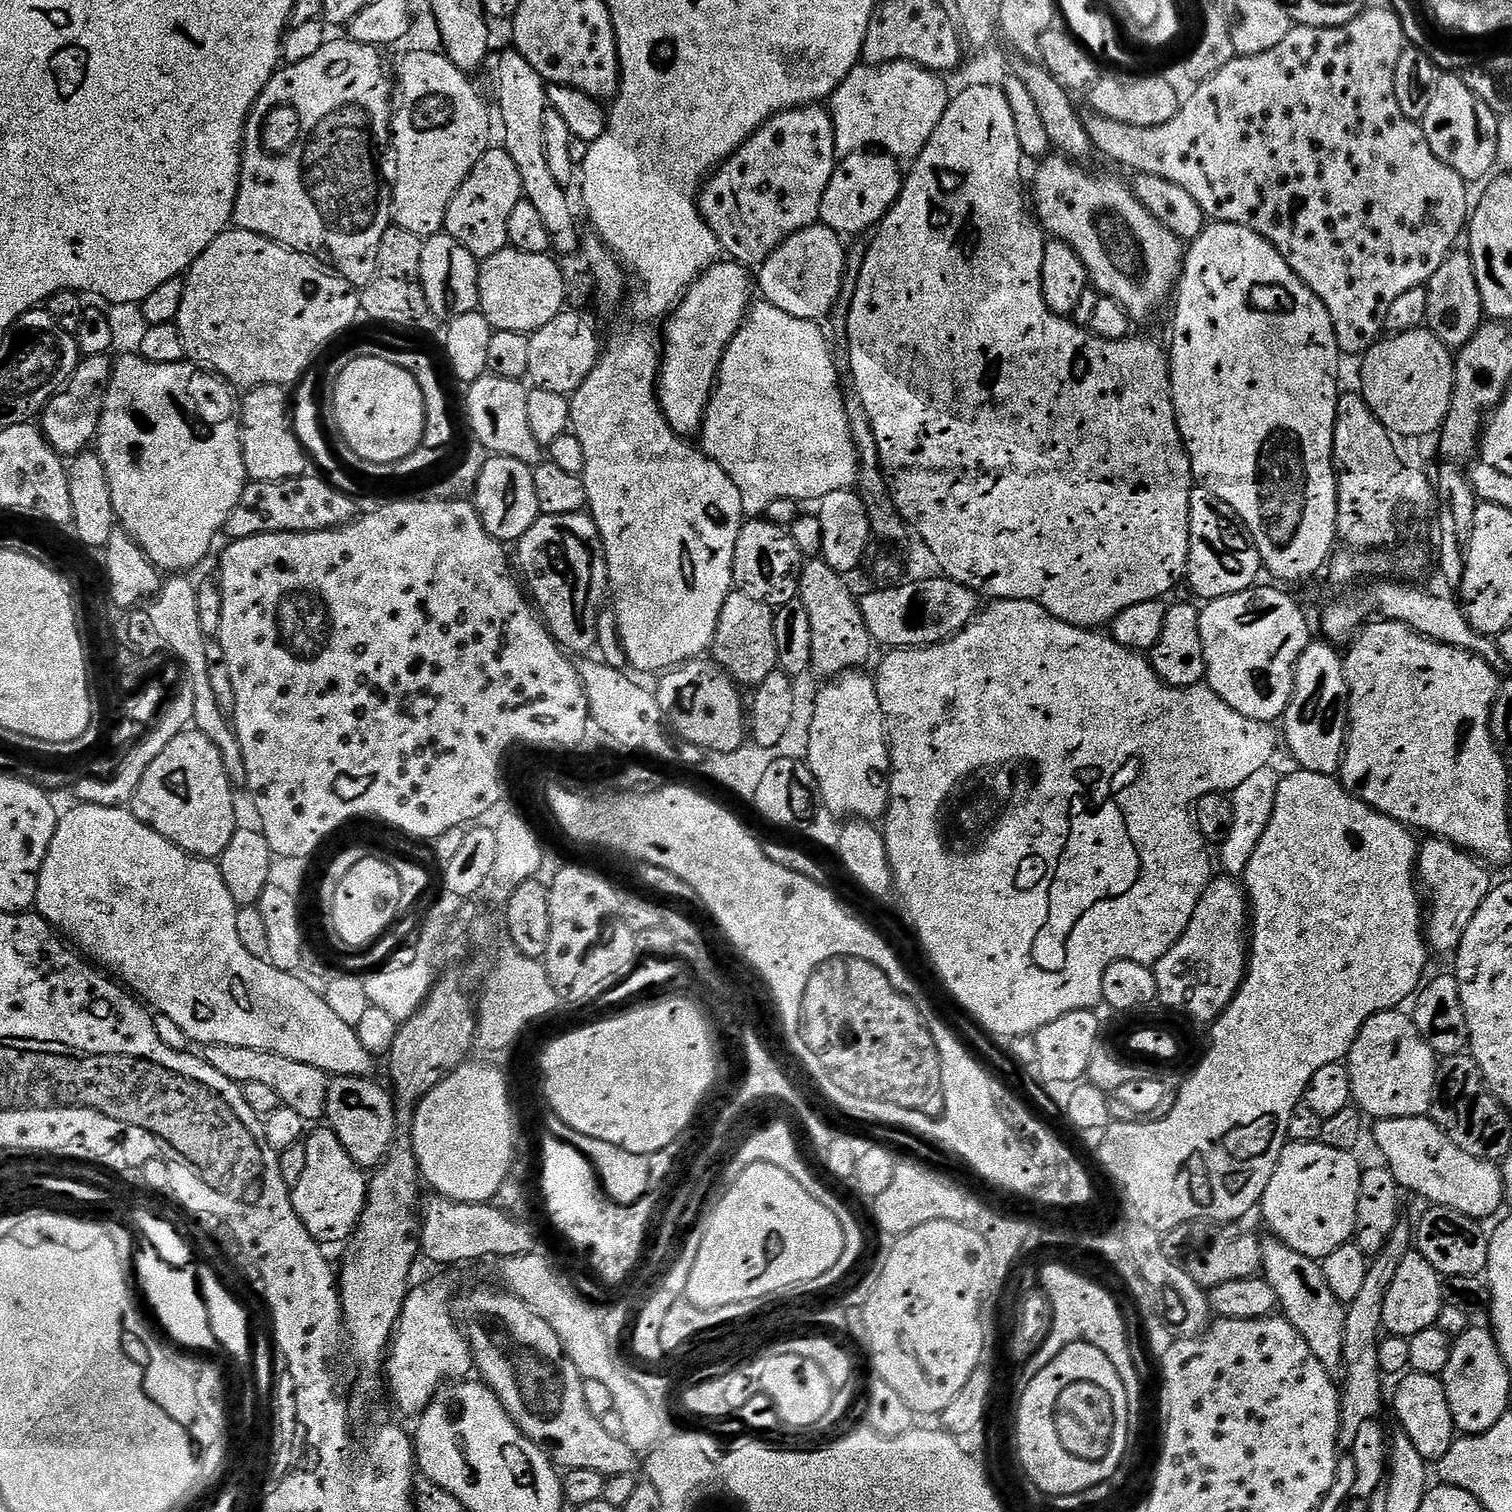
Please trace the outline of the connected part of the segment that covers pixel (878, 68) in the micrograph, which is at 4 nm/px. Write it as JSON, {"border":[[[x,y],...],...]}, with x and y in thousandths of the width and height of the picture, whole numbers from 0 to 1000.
{"border":[[[595,40],[591,42],[580,42],[579,44],[567,44],[554,57],[554,60],[549,64],[550,80],[553,82],[553,99],[556,104],[569,99],[589,99],[593,104],[605,104],[615,94],[615,89],[623,81],[623,75],[626,75],[628,60],[624,56],[625,51],[614,46],[608,45],[606,42],[601,42]]]}

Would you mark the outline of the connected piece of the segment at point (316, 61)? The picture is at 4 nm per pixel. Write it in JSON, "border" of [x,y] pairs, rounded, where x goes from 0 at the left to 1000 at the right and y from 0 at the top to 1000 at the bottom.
{"border":[[[231,25],[227,26],[222,26],[220,29],[220,27],[215,28],[206,38],[186,44],[177,52],[177,56],[170,65],[167,75],[164,76],[164,83],[161,85],[161,100],[159,106],[159,125],[156,132],[155,148],[157,151],[167,153],[200,169],[214,173],[218,178],[222,179],[235,189],[243,189],[246,187],[246,184],[249,181],[249,169],[253,157],[255,152],[261,148],[260,122],[257,120],[256,122],[253,115],[251,114],[251,105],[253,104],[254,98],[255,101],[259,91],[261,53],[257,46],[257,48],[254,46],[254,42],[251,40],[252,35],[249,32],[245,32],[243,29],[235,29]]]}

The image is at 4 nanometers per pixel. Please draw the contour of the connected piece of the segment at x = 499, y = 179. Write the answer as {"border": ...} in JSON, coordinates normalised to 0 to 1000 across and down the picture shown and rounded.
{"border":[[[323,97],[323,101],[316,107],[316,110],[313,110],[313,112],[310,116],[308,120],[306,120],[303,128],[300,128],[300,131],[295,139],[293,153],[296,155],[300,156],[306,163],[308,163],[308,165],[311,165],[312,169],[315,171],[322,171],[329,168],[332,165],[337,163],[337,141],[340,140],[340,136],[343,136],[343,134],[346,130],[347,121],[343,115],[343,110],[340,110],[340,104],[337,104],[337,102],[333,100],[333,97]]]}

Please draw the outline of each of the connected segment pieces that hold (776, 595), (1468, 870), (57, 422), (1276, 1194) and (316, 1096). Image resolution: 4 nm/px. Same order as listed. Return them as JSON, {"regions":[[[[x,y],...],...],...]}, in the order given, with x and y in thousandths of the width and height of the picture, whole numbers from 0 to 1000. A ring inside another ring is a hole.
{"regions":[[[[497,343],[489,349],[488,358],[485,361],[484,383],[489,391],[496,393],[496,396],[501,398],[509,399],[511,403],[515,403],[527,396],[530,366],[521,349],[515,349],[505,343],[508,343]]],[[[962,560],[952,560],[955,561],[950,562],[950,569],[947,566],[943,567],[942,569],[941,567],[941,573],[938,575],[938,582],[946,599],[943,603],[944,626],[948,630],[960,631],[967,623],[967,618],[970,618],[970,612],[972,612],[975,604],[978,604],[978,599],[980,599],[980,597],[987,589],[988,581],[987,582],[986,578],[983,577],[985,575],[972,564]],[[946,597],[947,597],[947,601]]],[[[71,234],[67,235],[56,235],[53,240],[50,241],[49,247],[45,251],[42,258],[29,271],[28,273],[28,278],[29,278],[28,285],[29,289],[30,289],[34,296],[40,300],[40,302],[50,303],[63,292],[63,286],[66,284],[66,277],[67,276],[67,271],[69,271],[70,258],[74,249],[75,240],[75,236]]],[[[872,755],[869,757],[850,756],[848,763],[844,769],[840,784],[837,784],[835,792],[833,793],[833,801],[836,801],[836,807],[842,818],[847,820],[853,827],[864,829],[864,832],[874,835],[885,824],[892,822],[897,816],[897,804],[898,803],[898,787],[901,770],[896,767],[896,764],[890,761],[882,761]]],[[[138,690],[134,694],[134,698],[139,705],[142,705],[142,708],[144,708],[144,710],[149,710],[149,713],[152,713],[155,717],[161,718],[165,716],[174,716],[175,718],[179,718],[184,724],[186,731],[197,734],[202,742],[215,740],[218,710],[202,702],[194,702],[181,696],[165,694],[160,692]]]]}

